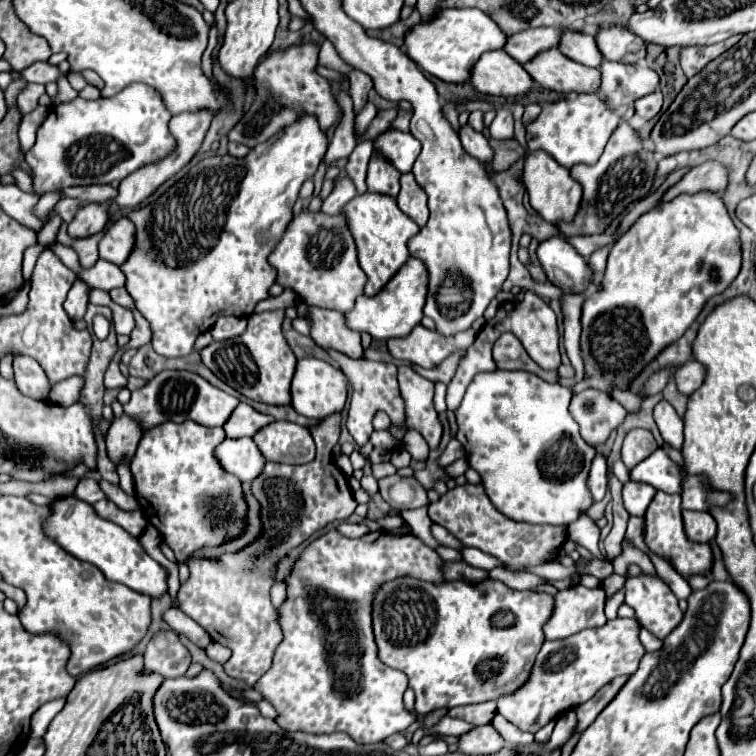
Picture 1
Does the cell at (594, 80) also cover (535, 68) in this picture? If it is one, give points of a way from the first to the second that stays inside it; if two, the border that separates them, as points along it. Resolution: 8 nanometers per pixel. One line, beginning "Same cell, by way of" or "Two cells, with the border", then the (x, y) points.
Same cell, by way of (590, 78), (554, 70)

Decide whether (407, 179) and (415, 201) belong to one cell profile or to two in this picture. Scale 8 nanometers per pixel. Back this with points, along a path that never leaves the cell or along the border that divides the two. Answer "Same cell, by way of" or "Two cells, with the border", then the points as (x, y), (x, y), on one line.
Same cell, by way of (412, 190)

